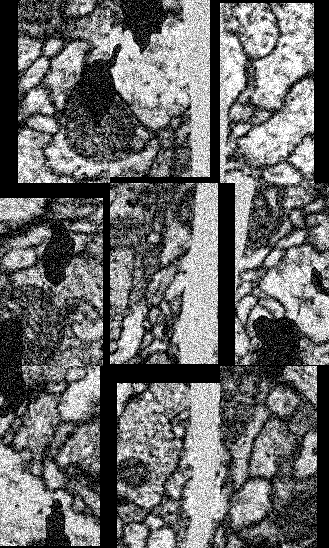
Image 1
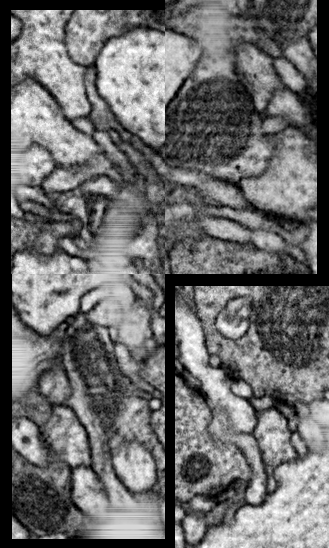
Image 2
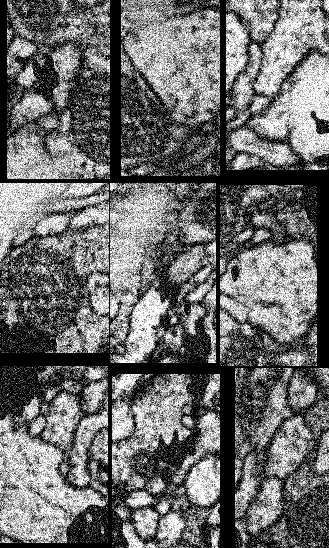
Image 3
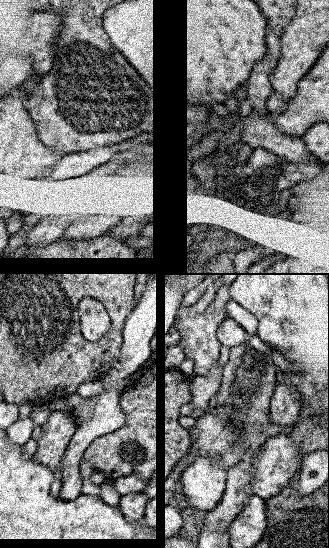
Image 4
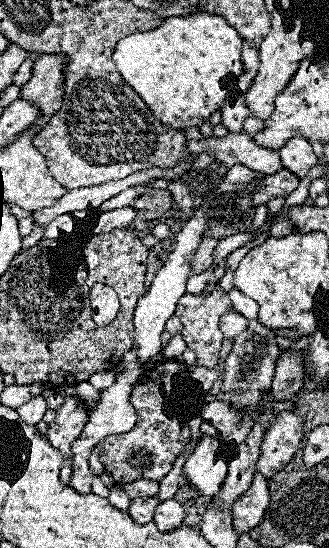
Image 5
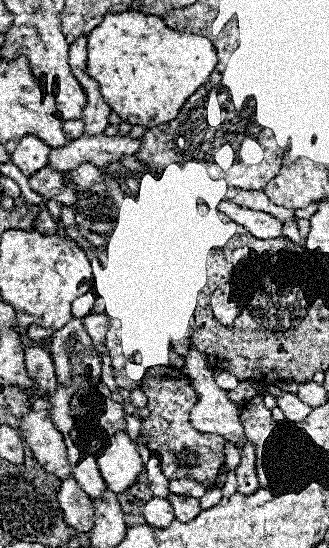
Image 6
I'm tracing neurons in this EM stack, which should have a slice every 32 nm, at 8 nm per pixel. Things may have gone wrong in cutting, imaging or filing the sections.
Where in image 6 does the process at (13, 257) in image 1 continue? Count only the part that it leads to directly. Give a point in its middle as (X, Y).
(259, 225)

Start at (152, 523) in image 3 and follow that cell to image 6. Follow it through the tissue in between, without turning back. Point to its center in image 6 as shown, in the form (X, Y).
(186, 508)

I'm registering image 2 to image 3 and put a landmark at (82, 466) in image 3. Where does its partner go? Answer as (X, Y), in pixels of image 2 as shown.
(254, 483)

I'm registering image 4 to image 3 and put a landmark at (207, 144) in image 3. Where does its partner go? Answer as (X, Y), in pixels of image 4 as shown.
(221, 128)

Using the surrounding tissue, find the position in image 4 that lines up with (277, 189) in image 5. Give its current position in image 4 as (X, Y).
(300, 174)

